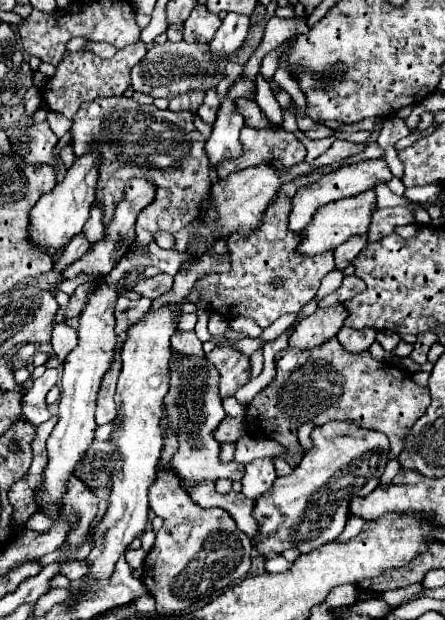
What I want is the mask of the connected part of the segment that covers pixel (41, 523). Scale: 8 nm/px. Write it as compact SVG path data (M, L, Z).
M36 512L26 523L26 528L42 532L52 528L52 521L41 512Z

